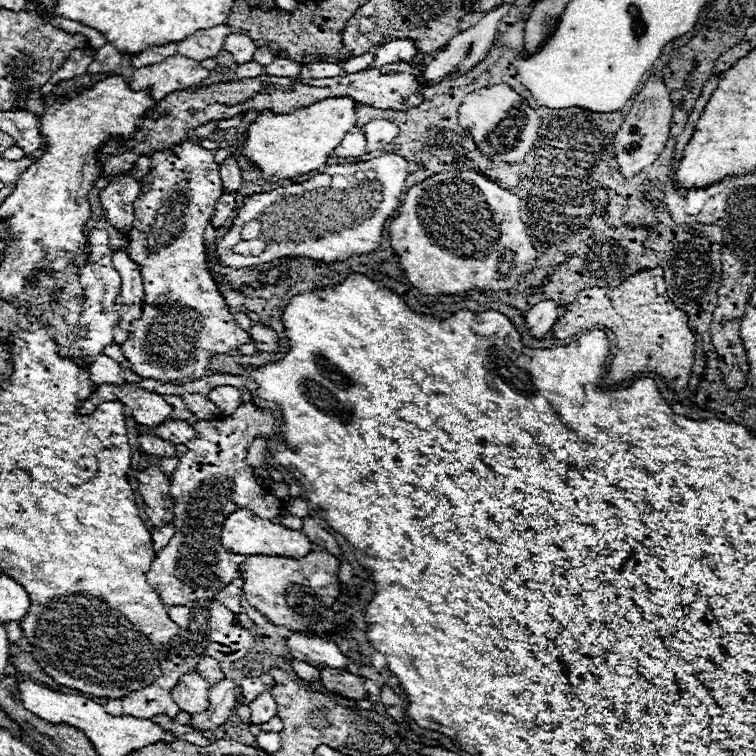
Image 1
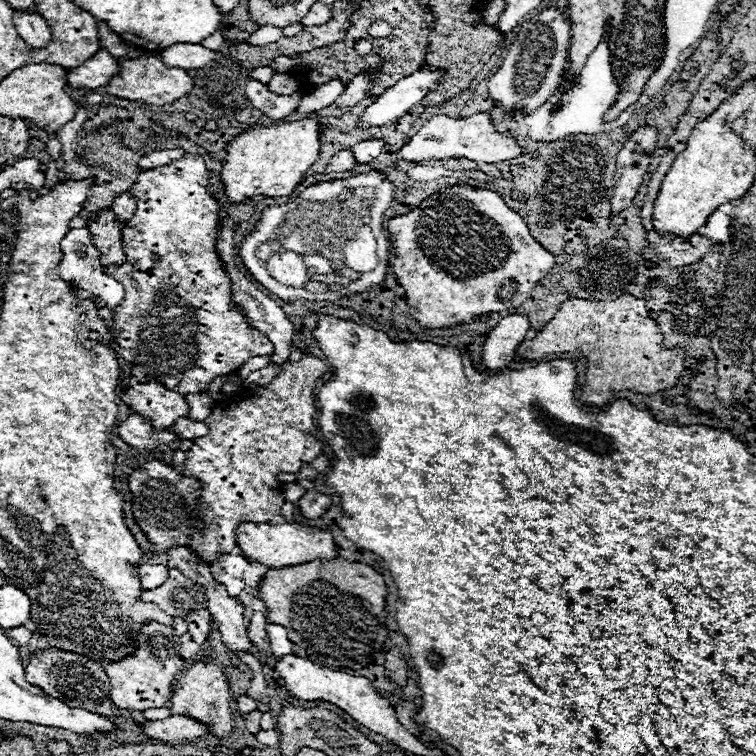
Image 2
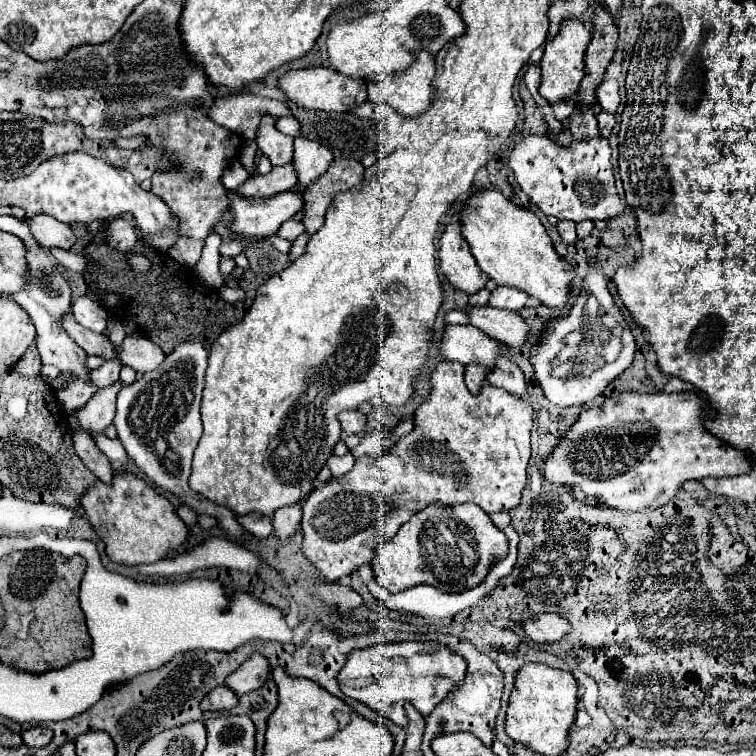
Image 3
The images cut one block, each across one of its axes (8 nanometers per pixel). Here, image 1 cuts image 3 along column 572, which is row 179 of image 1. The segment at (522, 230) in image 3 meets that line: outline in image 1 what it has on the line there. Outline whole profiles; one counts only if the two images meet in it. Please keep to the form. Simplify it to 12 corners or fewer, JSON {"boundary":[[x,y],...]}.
{"boundary":[[352,98],[264,110],[242,154],[266,180],[326,164],[356,126]]}

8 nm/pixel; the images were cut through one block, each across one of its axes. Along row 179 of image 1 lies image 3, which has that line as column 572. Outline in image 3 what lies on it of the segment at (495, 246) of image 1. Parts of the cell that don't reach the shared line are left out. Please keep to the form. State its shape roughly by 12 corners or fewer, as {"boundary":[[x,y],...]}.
{"boundary":[[696,392],[584,410],[552,484],[652,512],[686,480],[754,466],[704,428]]}

